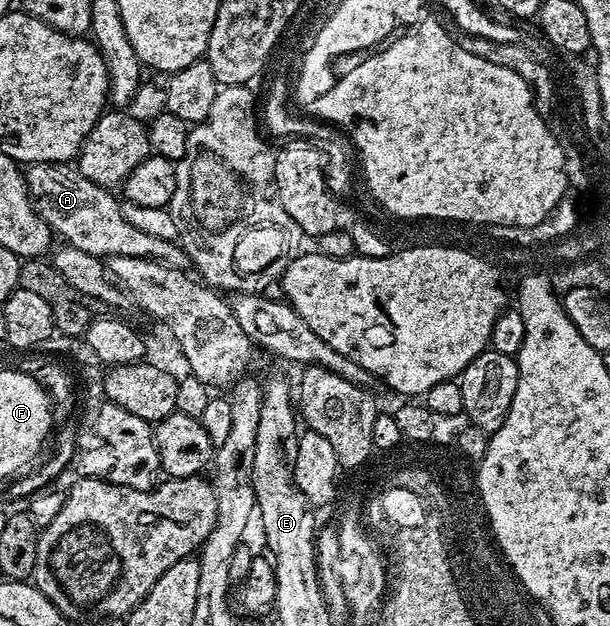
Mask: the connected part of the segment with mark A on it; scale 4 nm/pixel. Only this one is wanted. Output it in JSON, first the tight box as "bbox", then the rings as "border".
{"bbox":[25,162,188,268],"border":[[[32,162],[25,167],[26,191],[34,211],[46,224],[50,226],[55,235],[62,237],[61,241],[68,246],[80,248],[80,252],[88,252],[92,256],[109,260],[120,256],[136,256],[137,258],[154,258],[158,262],[165,262],[168,266],[179,268],[187,265],[188,259],[185,250],[177,241],[160,240],[157,236],[148,236],[140,228],[130,224],[126,219],[123,203],[113,198],[111,191],[100,184],[92,184],[88,176],[81,174],[73,165],[65,162]]]}

